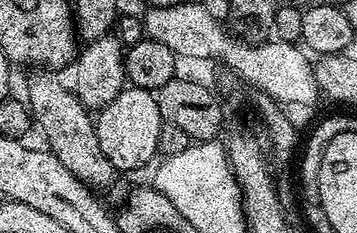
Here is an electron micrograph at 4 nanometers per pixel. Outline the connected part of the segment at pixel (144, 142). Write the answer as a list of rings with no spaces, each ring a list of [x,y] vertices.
[[[125,86],[118,98],[114,98],[114,102],[99,109],[95,121],[98,146],[102,146],[102,154],[110,158],[117,173],[124,174],[135,168],[144,168],[152,159],[157,159],[162,117],[156,97],[149,89]]]

